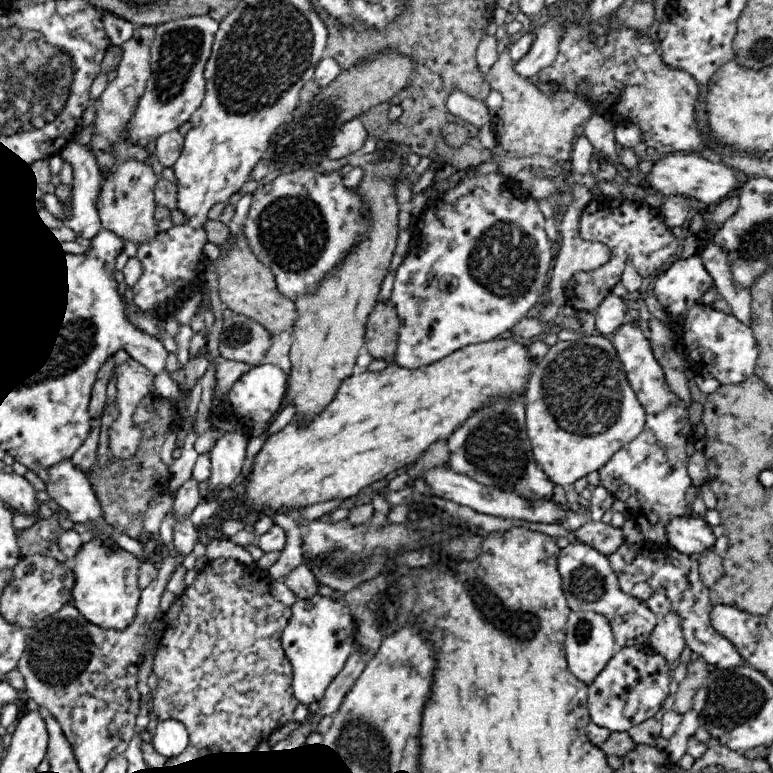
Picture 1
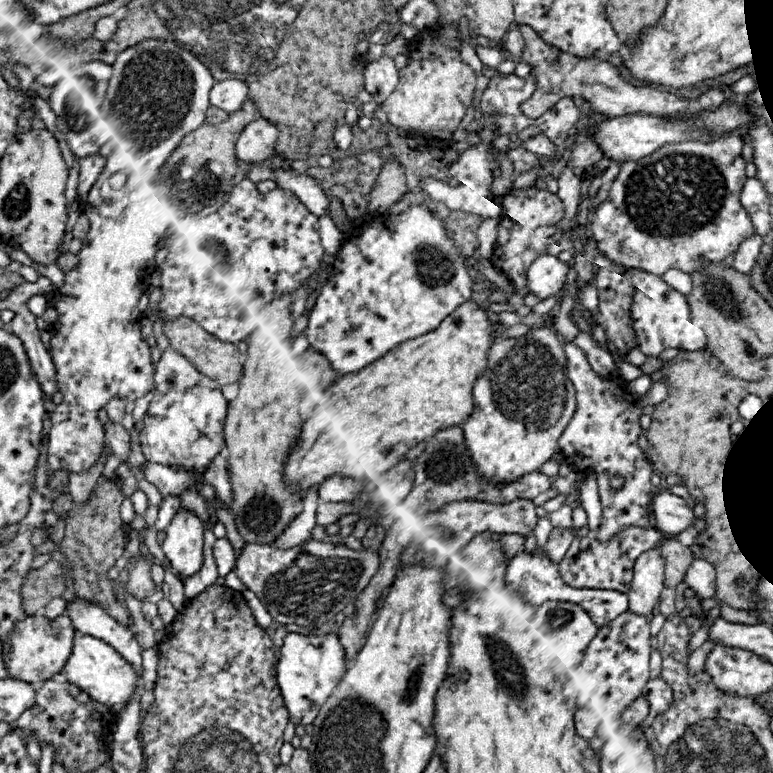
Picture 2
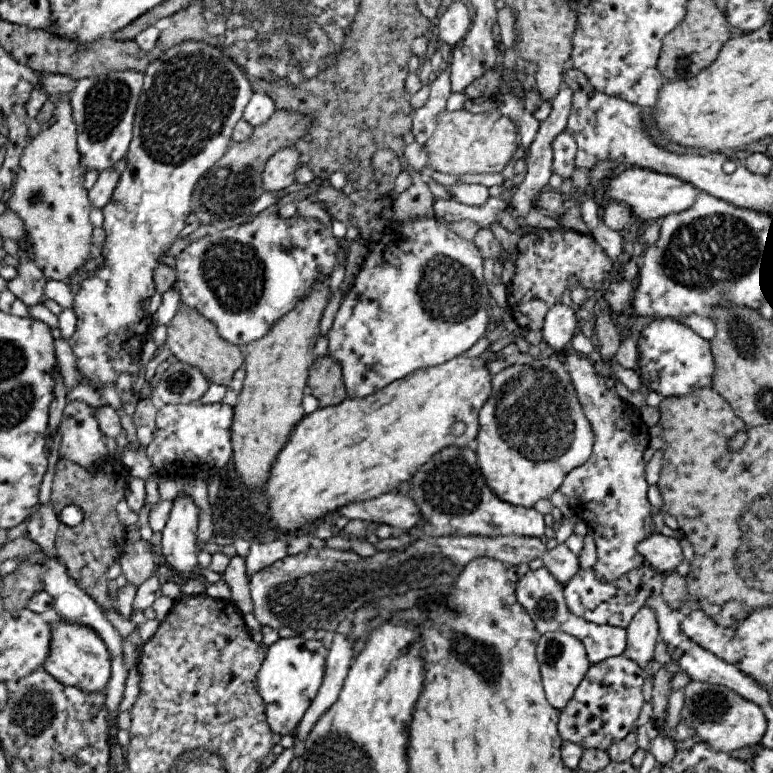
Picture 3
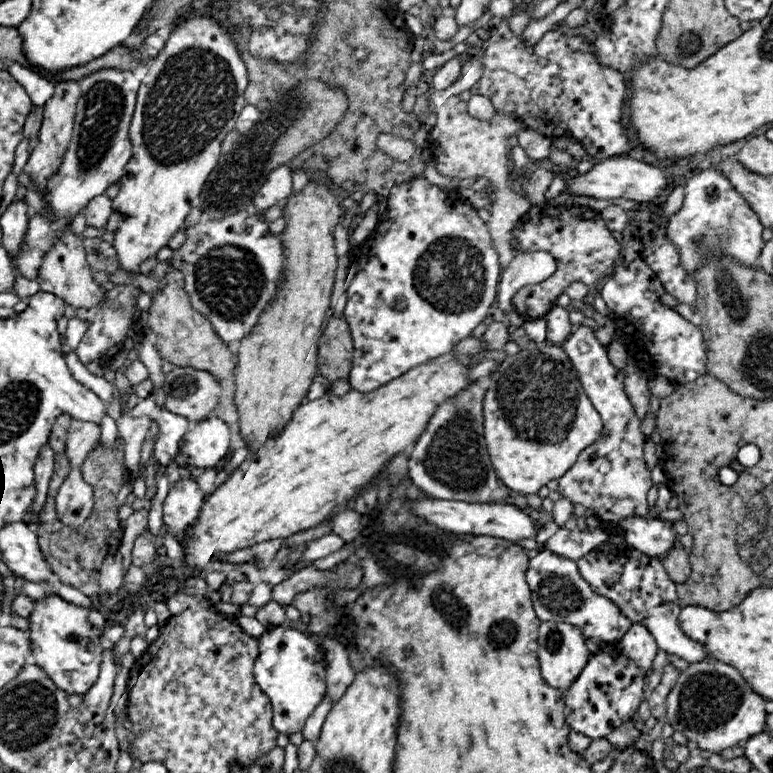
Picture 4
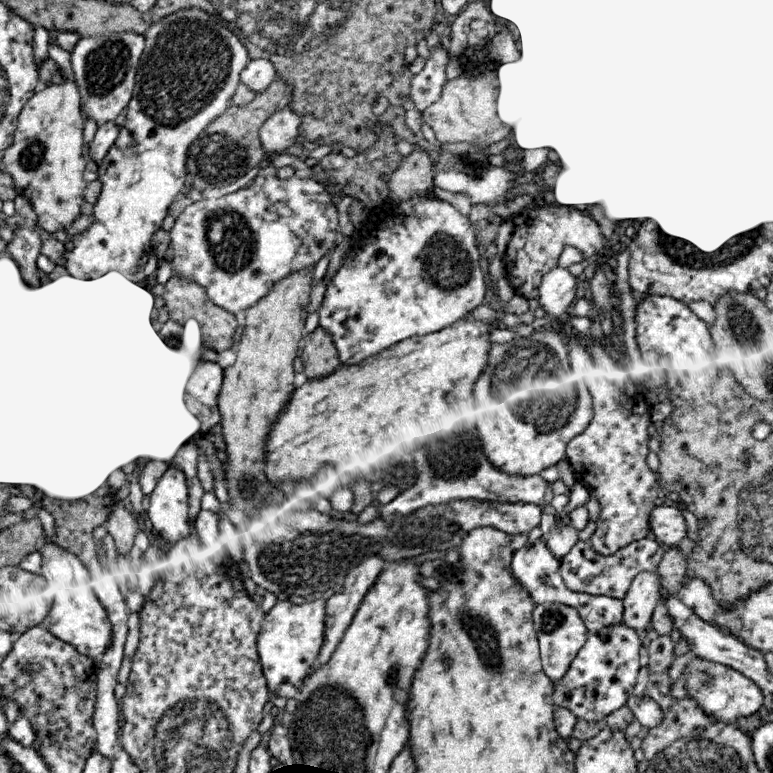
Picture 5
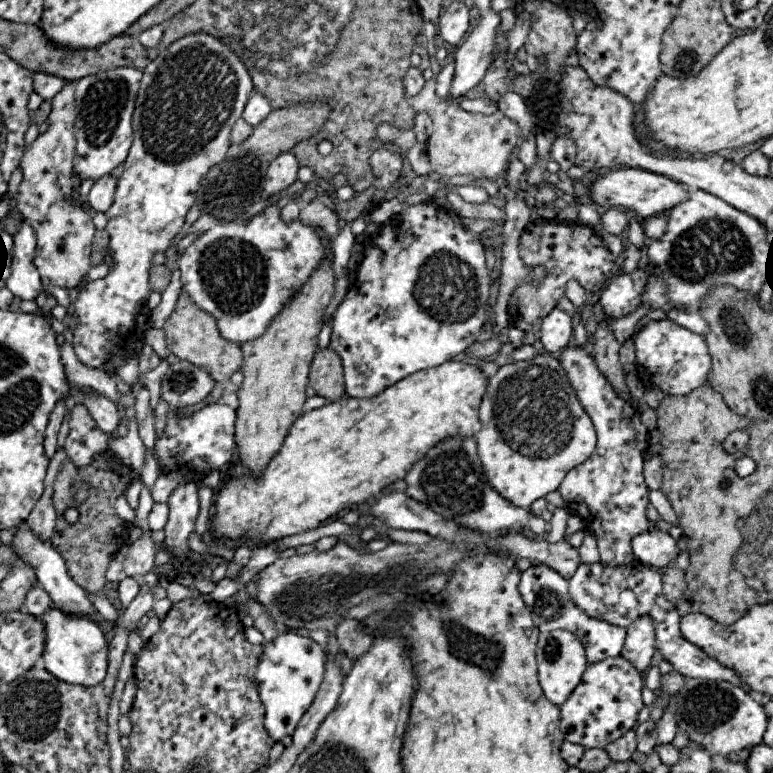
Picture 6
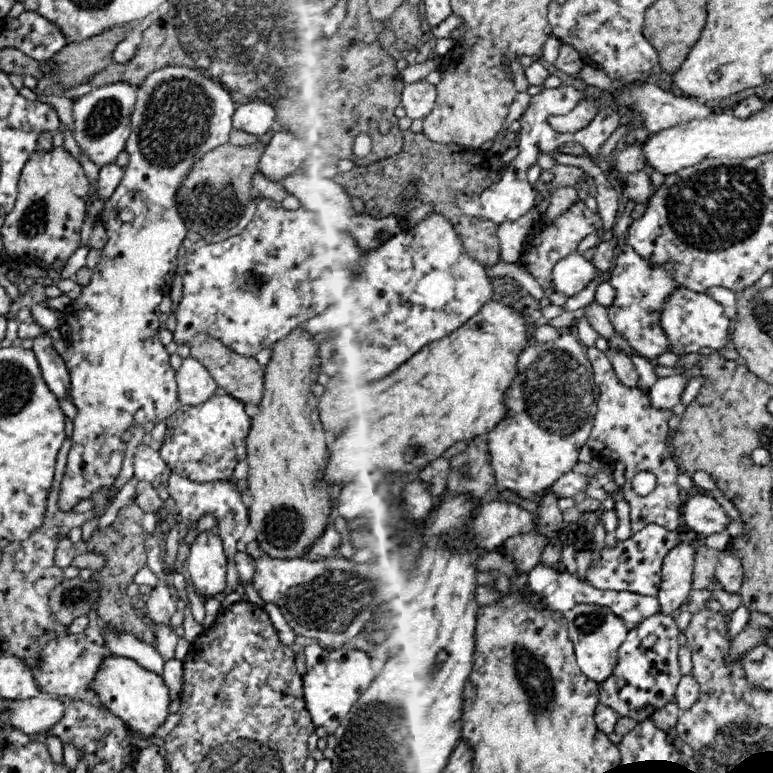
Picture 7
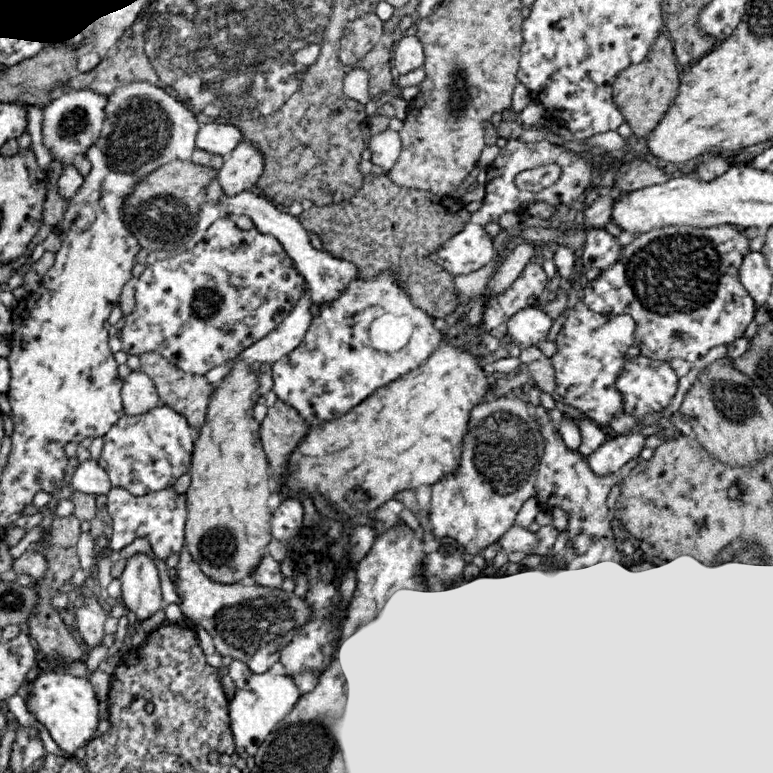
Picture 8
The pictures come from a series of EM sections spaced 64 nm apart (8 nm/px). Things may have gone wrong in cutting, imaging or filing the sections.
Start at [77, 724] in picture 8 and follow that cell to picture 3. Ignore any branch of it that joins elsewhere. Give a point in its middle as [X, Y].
[79, 658]

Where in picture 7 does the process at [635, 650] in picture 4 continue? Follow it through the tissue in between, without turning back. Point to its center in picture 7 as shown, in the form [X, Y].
[678, 566]

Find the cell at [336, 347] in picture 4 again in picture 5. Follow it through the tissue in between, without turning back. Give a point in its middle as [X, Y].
[321, 357]

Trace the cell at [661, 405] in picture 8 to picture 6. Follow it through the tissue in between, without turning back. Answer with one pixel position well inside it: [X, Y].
[677, 361]

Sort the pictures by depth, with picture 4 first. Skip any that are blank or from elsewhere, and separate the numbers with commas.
4, 1, 6, 3, 5, 2, 7, 8

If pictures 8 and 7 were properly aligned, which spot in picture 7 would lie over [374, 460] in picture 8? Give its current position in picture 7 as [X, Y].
[430, 415]

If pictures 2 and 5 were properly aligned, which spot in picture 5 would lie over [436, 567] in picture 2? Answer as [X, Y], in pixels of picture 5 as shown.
[427, 553]

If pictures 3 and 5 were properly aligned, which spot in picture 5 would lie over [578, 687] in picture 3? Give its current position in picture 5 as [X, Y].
[575, 655]

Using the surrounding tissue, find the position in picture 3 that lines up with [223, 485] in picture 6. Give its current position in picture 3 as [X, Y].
[223, 485]

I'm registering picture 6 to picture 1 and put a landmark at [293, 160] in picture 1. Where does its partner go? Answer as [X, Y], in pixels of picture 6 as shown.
[228, 201]

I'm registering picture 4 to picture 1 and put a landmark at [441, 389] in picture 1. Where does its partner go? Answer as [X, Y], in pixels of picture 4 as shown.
[397, 411]

